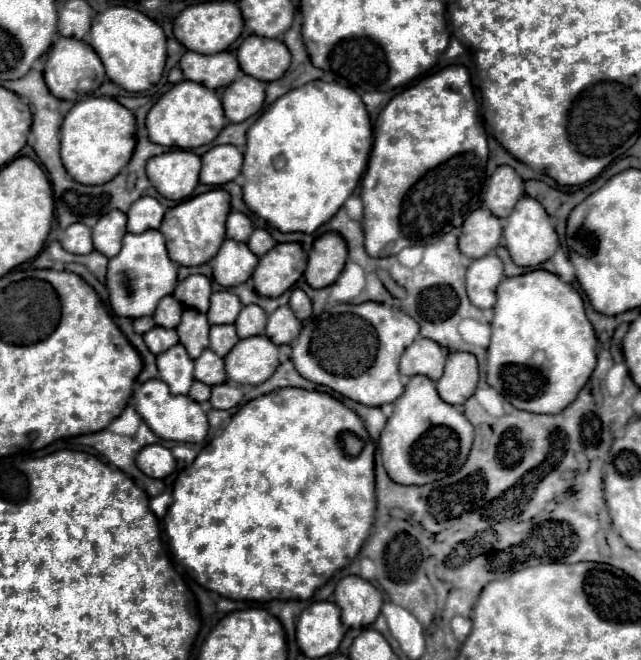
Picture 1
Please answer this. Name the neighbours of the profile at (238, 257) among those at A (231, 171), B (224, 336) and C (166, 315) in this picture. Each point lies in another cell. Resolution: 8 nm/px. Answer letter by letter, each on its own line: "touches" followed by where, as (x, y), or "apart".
A: apart
B: apart
C: apart

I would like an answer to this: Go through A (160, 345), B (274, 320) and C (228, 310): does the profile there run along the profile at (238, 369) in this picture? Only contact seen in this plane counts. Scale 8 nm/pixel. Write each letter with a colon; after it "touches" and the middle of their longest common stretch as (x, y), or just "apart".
A: apart
B: touches (272, 340)
C: apart

